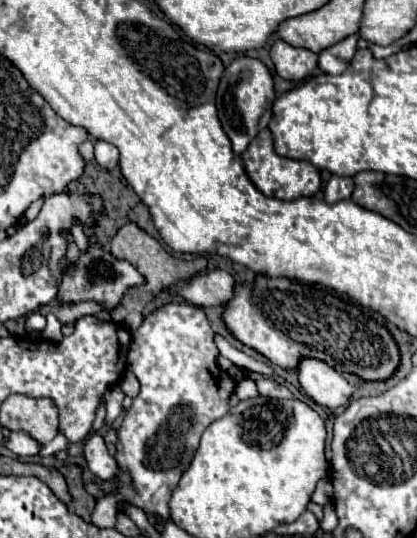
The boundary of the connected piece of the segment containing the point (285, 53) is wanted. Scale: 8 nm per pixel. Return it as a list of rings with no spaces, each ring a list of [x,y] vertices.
[[[276,39],[276,43],[270,49],[270,57],[274,61],[276,73],[286,81],[304,81],[318,67],[316,53],[292,47],[282,39]]]

